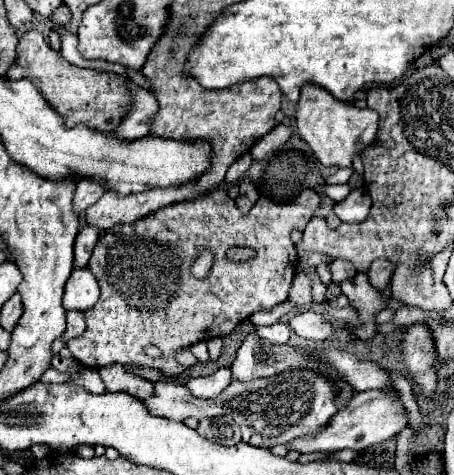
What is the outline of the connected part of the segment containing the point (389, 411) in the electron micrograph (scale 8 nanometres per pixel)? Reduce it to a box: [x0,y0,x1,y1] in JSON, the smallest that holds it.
[288,390,408,454]

